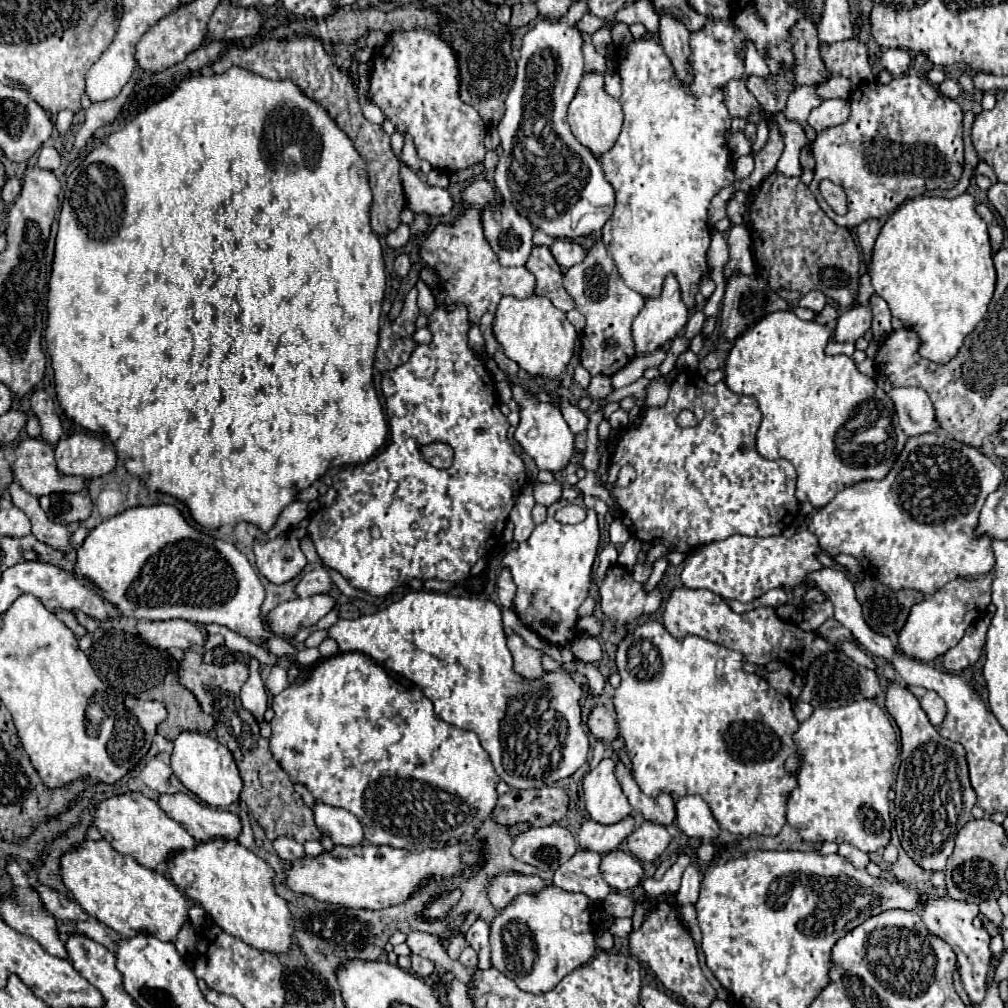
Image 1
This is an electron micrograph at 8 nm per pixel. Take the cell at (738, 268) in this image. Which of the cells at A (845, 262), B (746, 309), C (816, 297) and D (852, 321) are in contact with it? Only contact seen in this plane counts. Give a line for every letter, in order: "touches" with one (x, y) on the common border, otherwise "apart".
A: touches (752, 248)
B: touches (740, 274)
C: apart
D: apart

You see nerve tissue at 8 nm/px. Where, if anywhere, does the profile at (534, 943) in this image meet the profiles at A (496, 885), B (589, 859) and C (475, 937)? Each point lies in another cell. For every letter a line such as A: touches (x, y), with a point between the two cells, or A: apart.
A: touches (521, 894)
B: touches (575, 892)
C: touches (489, 946)

